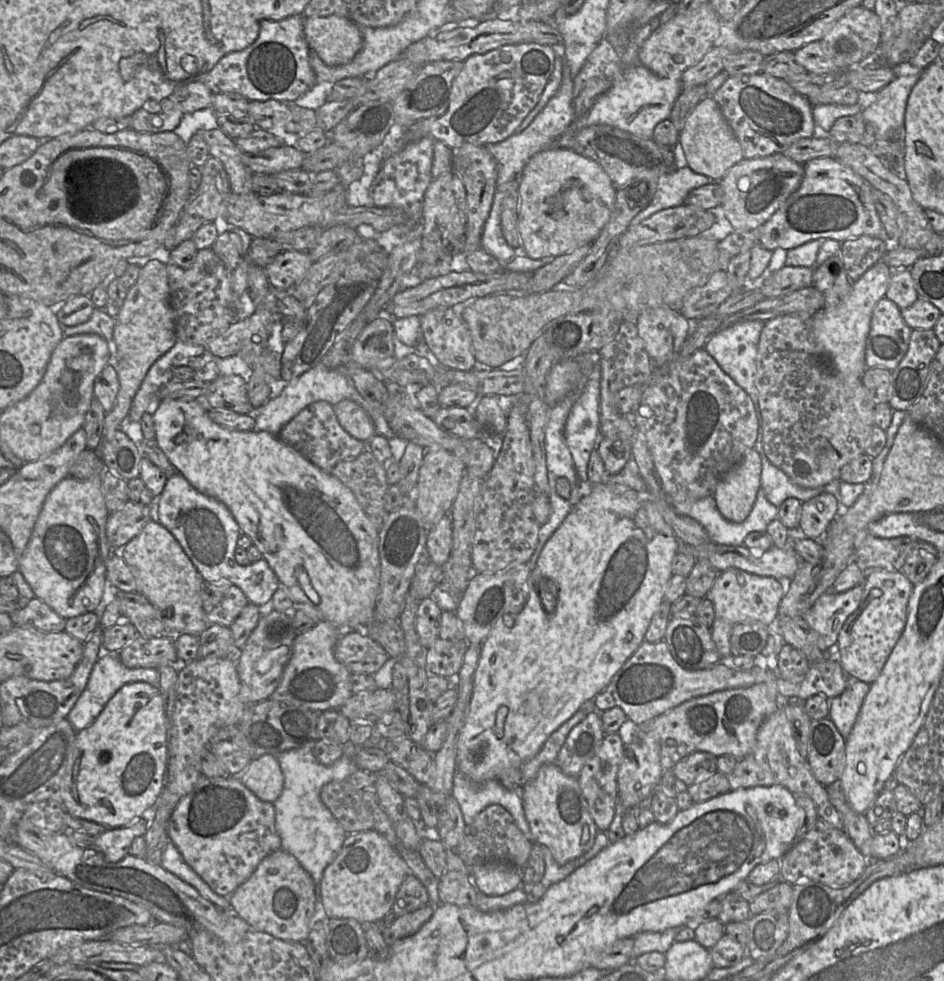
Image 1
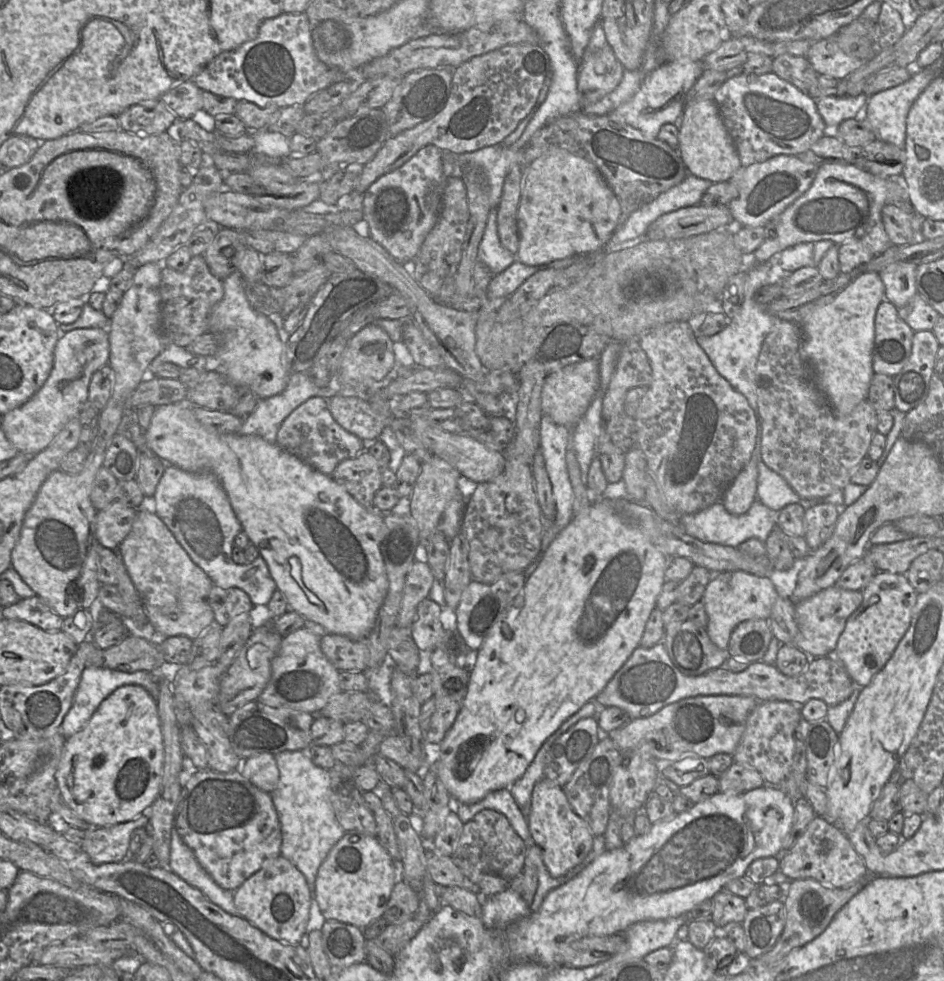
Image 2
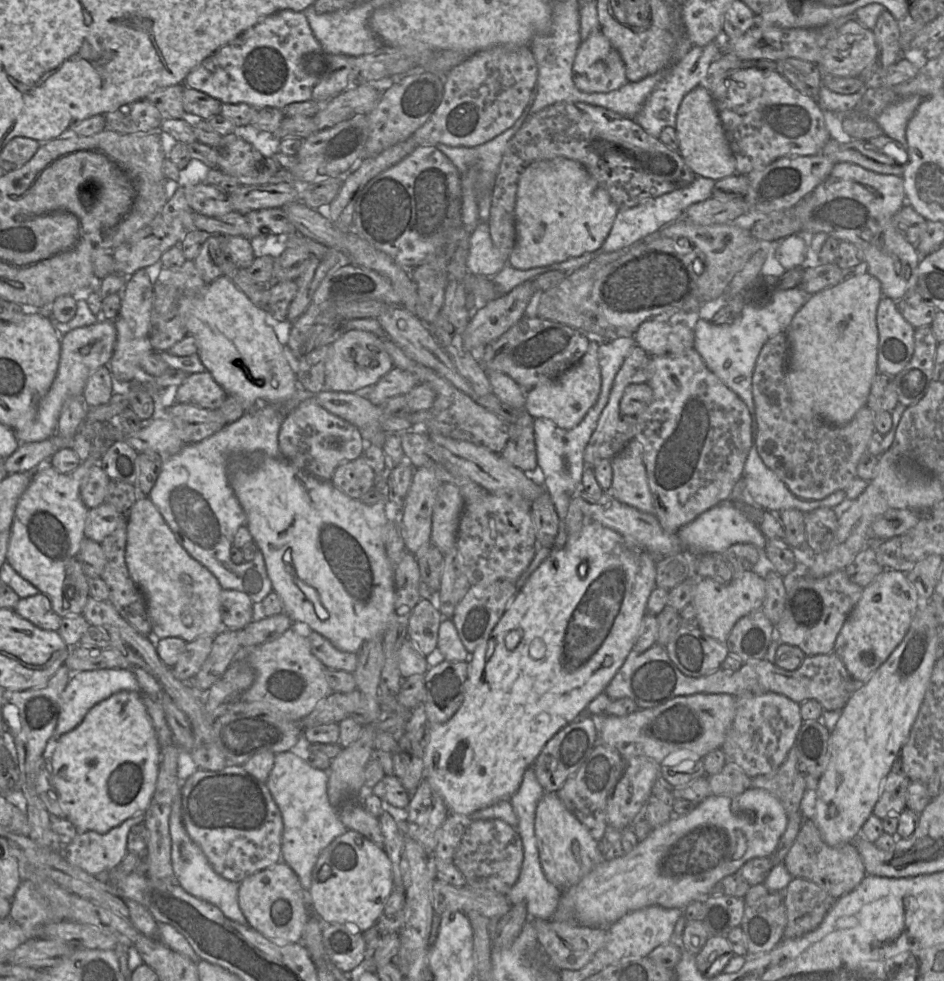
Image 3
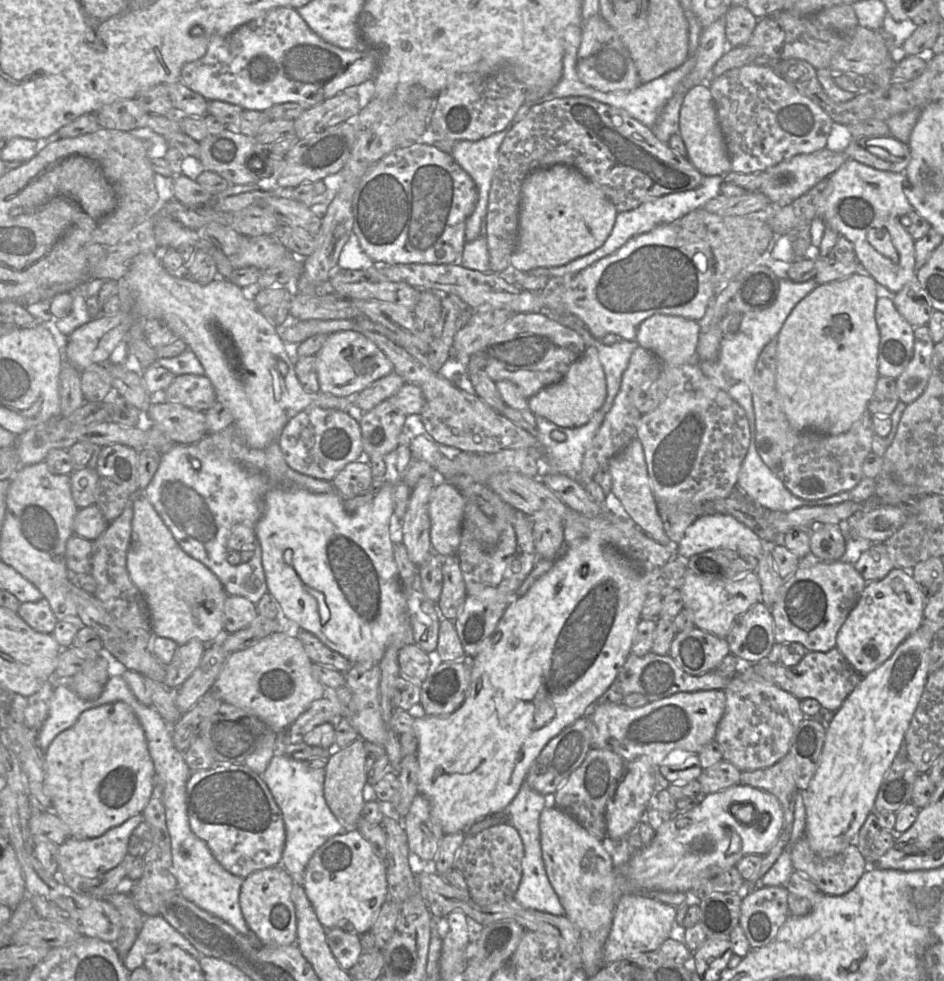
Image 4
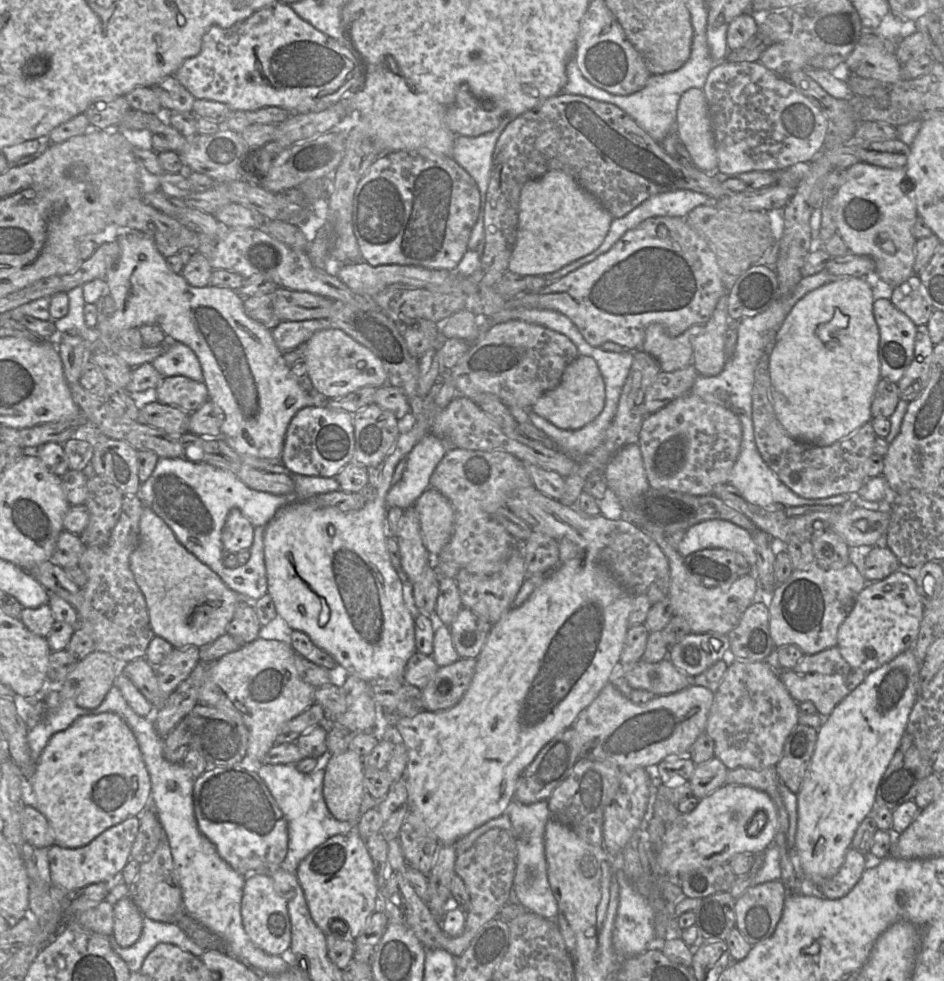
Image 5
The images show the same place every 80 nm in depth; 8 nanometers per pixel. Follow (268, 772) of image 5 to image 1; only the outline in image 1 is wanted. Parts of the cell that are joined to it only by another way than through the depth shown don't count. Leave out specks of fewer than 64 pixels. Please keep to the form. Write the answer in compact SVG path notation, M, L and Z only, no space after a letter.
M296 748L277 755L284 777L283 790L274 801L275 828L281 840L281 849L293 855L310 874L315 883L316 902L322 903L320 882L324 869L339 854L347 833L320 799L323 785L346 780L358 770L345 753L333 764L319 763L310 748Z

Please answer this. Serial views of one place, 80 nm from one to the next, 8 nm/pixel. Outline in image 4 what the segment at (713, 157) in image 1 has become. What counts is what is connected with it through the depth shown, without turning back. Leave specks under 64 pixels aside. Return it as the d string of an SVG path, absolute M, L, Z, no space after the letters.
M707 83L693 86L684 96L679 112L679 131L687 158L703 176L720 176L731 171L731 162Z

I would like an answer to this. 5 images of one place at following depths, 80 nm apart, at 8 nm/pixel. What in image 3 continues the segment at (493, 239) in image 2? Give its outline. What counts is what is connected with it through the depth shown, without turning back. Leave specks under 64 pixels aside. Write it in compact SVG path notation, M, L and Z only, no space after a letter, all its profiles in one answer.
M479 221L470 236L466 262L469 273L493 277L501 272L507 264L508 259L500 253L492 242L488 221Z

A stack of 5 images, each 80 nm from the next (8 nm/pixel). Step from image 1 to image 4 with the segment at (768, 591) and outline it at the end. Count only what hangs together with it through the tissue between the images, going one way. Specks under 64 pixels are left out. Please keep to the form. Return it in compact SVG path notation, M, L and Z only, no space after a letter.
M688 571L679 590L684 608L694 616L695 627L719 638L727 637L737 618L761 602L762 598L761 584L756 572L747 572L730 581L717 581L703 579Z

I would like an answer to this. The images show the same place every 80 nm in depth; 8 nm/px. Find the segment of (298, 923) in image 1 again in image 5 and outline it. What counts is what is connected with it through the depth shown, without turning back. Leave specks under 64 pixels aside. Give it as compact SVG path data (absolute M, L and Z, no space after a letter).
M267 872L249 874L244 882L241 899L243 927L252 942L271 955L288 954L291 944L291 925L287 903L274 889Z

